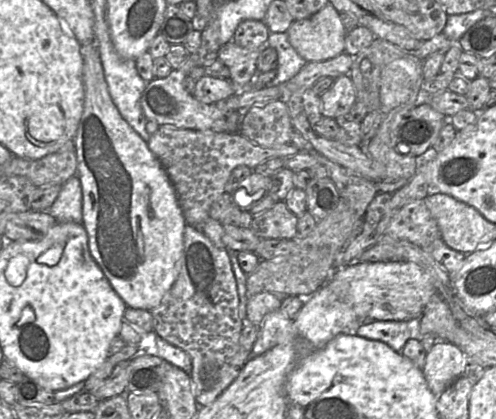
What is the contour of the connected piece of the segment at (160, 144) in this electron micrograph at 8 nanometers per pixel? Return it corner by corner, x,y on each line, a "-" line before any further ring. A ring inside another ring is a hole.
160,125
147,142
149,149
166,170
177,193
185,221
193,227
203,225
210,217
210,208
225,192
231,172
244,165
251,169
271,158
286,158
300,150
291,144
262,147
239,132
214,132

